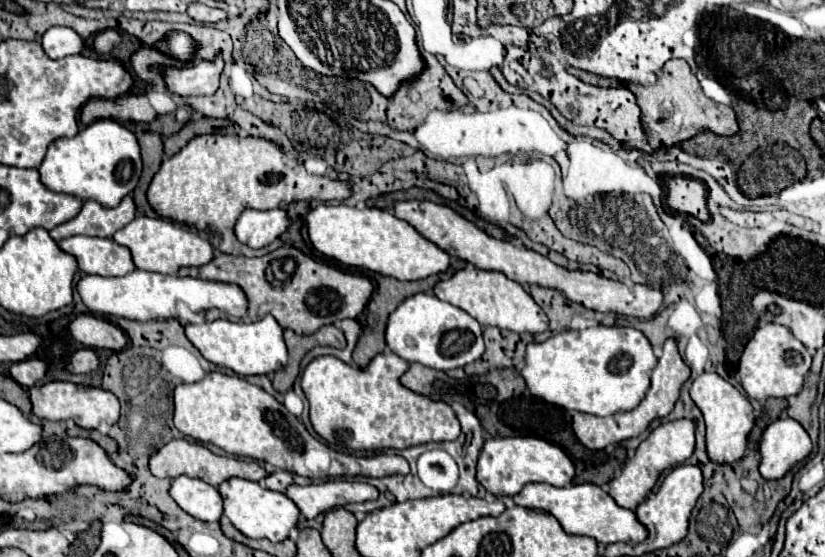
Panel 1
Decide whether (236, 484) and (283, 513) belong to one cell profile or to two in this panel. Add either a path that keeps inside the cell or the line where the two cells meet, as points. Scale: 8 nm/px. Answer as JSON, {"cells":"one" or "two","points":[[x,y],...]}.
{"cells":"one","points":[[241,498]]}

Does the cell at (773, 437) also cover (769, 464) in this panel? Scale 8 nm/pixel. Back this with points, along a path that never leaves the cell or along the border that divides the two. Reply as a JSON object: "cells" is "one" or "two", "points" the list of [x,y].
{"cells":"one","points":[[769,451]]}

